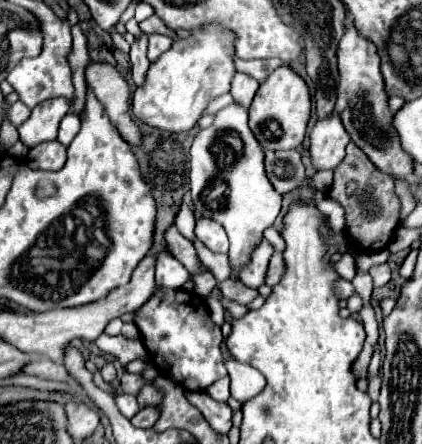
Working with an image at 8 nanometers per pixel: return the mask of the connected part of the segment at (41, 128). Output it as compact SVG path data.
M54 98L38 104L38 108L32 110L30 118L22 126L18 126L20 140L28 148L34 148L36 144L46 140L56 140L58 124L68 112L70 112L70 102L62 98Z

